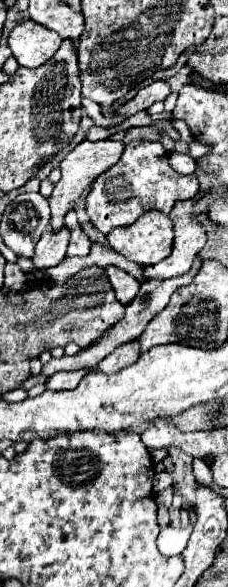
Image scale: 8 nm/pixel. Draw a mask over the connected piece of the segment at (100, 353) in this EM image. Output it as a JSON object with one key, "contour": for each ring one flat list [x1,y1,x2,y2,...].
{"contour":[[196,257,194,267,192,267,186,275,180,275,180,277,174,277,174,279,166,279,166,281,144,281,144,283,140,285,138,295,126,305,124,317,122,317,118,323,114,323,114,325,102,335,102,339,94,341,94,343,92,343,90,347,86,347,86,349,80,349,80,353,76,353,76,355,72,355,72,357,68,357,68,355,62,355,60,359,54,359,54,357,52,357,46,365,42,365,42,371,40,371,40,373,42,373,44,377,50,377,50,375,54,375,54,373,58,373,58,371,76,371,76,369,96,367,98,361,102,361,102,359,104,359,108,353,112,353,116,347,120,347,120,345,124,345,124,343,130,343,132,339,136,339,136,337,140,335,140,331,146,327,146,321,152,319,152,317,160,311,160,307,166,307,166,301,170,299,170,295,172,295,178,287,182,287,182,285,186,285,186,283,192,281,194,271,198,271,198,263,200,263,200,257]]}

